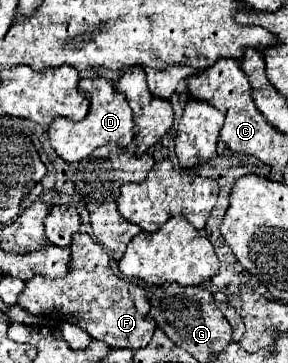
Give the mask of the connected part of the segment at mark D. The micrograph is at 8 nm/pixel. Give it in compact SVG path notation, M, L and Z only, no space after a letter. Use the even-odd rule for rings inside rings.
M94 77L94 79L80 79L78 83L78 91L90 99L90 111L86 115L84 121L70 121L70 119L54 119L54 123L48 129L48 137L52 147L56 149L56 153L68 161L82 161L84 157L88 157L94 149L115 143L120 146L127 146L134 139L134 123L132 123L132 109L126 103L126 97L120 95L114 85L102 77Z

